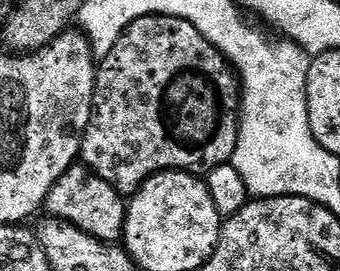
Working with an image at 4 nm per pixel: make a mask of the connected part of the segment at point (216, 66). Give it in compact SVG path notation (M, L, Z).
M144 16L139 18L119 38L119 42L100 61L97 70L97 85L93 91L93 113L91 122L85 131L85 137L81 143L80 159L86 168L90 168L99 178L103 178L110 186L122 196L129 198L141 187L141 183L148 176L154 176L157 172L191 172L194 174L207 174L219 166L230 163L235 154L235 146L239 138L239 126L241 125L241 82L229 59L222 54L191 22L183 18L167 16Z

